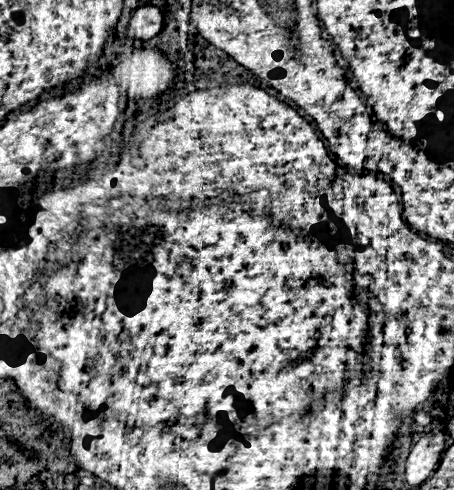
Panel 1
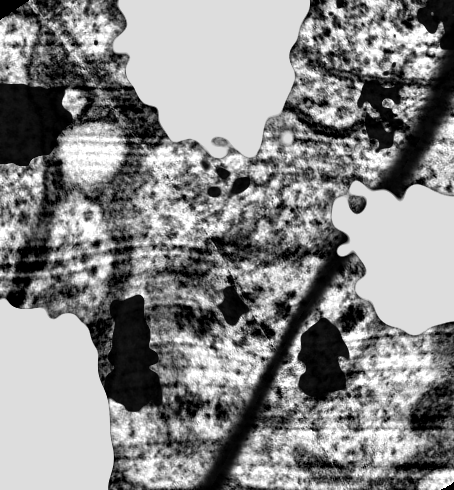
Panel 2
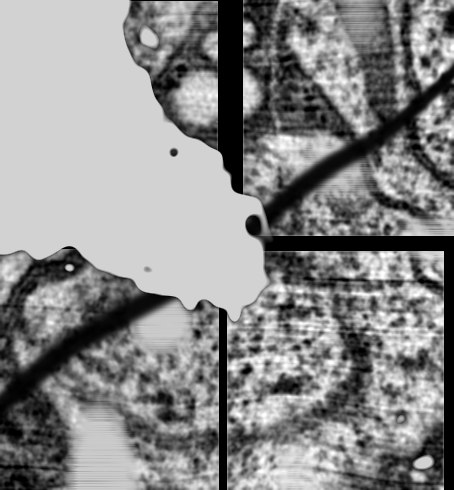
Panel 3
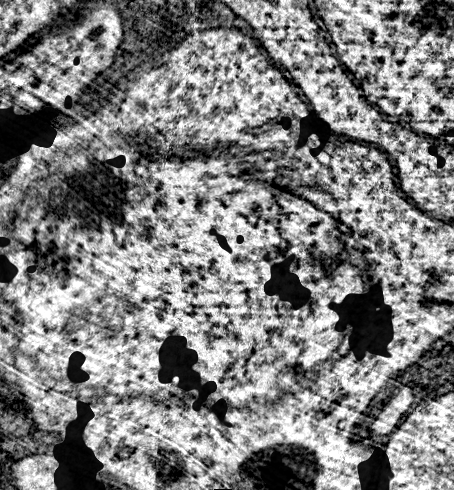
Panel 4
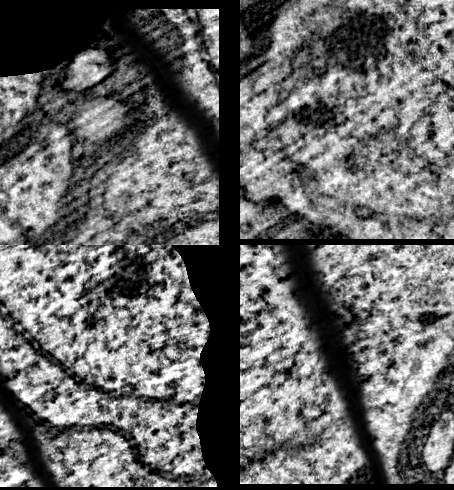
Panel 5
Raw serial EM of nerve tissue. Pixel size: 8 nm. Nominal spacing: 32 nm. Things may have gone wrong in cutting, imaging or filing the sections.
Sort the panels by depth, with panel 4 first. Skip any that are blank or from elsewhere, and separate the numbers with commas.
4, 5, 1, 3, 2

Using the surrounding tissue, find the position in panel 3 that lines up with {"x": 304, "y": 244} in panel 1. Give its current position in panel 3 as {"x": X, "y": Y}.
{"x": 309, "y": 275}

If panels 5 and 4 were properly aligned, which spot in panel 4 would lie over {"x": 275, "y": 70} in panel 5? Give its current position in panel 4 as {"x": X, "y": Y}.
{"x": 15, "y": 196}

